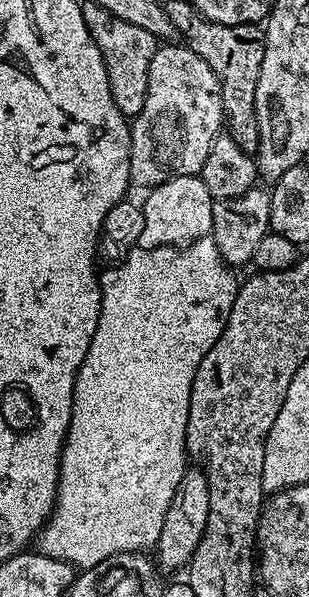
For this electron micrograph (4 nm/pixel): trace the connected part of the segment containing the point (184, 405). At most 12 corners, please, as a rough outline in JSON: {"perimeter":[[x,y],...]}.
{"perimeter":[[213,239],[100,273],[57,500],[74,569],[156,545],[195,370],[239,280]]}

